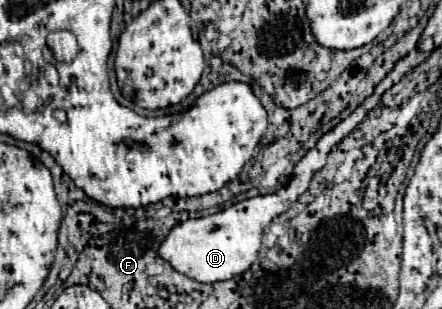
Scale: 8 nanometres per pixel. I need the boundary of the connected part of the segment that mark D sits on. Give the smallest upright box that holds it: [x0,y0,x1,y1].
[158,50,426,284]

